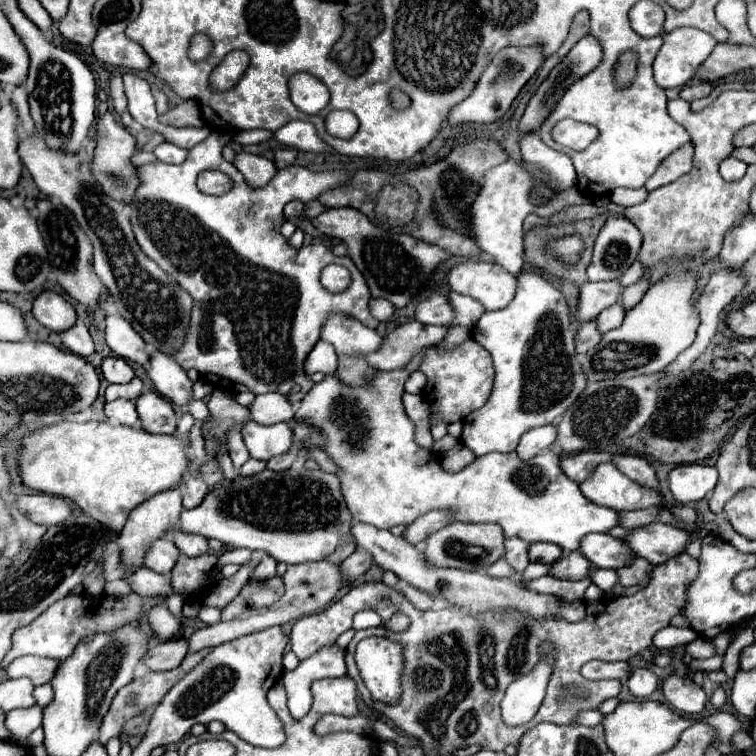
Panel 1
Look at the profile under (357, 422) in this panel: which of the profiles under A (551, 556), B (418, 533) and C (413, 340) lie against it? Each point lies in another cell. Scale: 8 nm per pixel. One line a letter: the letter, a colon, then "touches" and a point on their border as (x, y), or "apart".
A: touches (549, 542)
B: touches (435, 509)
C: touches (400, 368)

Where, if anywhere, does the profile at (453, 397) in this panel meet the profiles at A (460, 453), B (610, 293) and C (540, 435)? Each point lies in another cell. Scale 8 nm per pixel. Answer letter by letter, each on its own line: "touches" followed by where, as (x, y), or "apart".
A: apart
B: apart
C: apart

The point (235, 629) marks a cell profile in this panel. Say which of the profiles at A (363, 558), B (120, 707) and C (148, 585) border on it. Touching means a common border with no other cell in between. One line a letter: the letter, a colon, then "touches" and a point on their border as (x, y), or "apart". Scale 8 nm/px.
A: touches (341, 574)
B: touches (199, 649)
C: apart

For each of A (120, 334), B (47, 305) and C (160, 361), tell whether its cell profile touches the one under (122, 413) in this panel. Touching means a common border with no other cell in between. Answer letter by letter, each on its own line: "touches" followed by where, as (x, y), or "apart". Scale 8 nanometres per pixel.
A: apart
B: apart
C: apart

